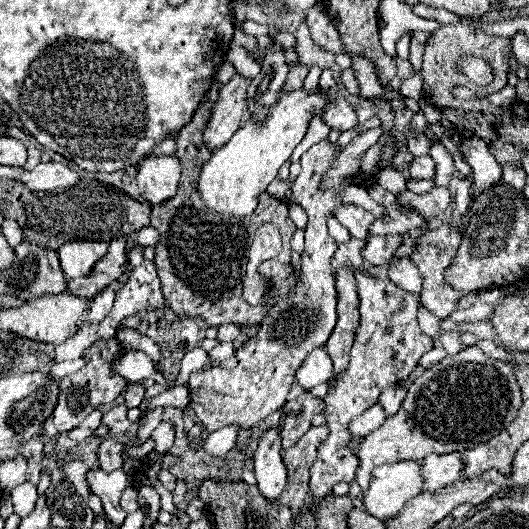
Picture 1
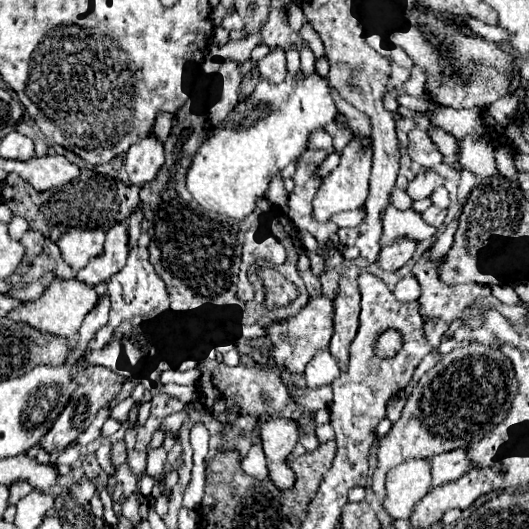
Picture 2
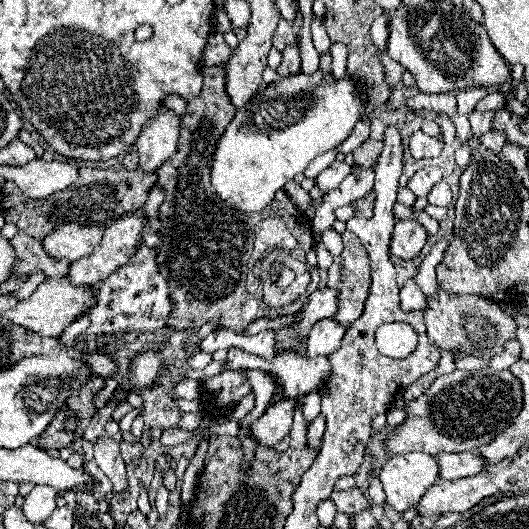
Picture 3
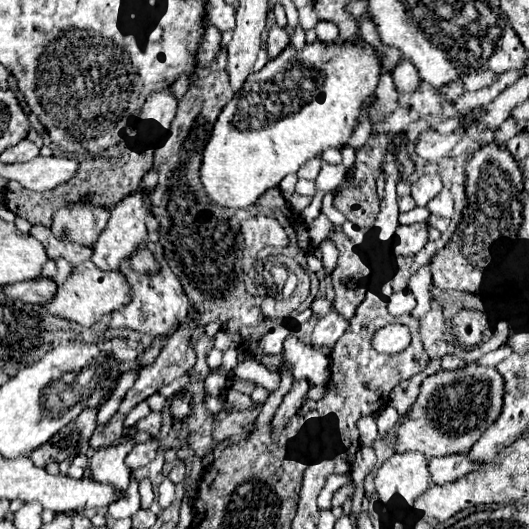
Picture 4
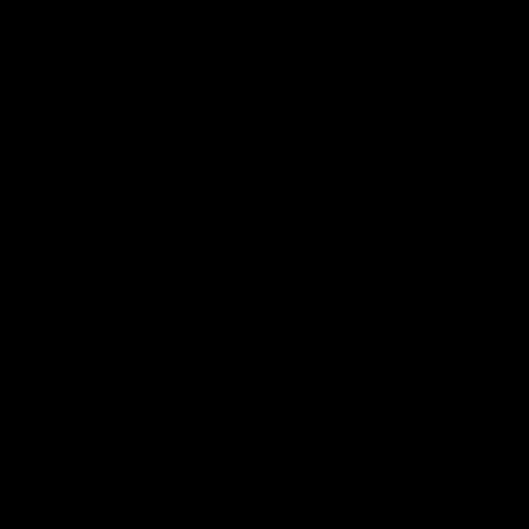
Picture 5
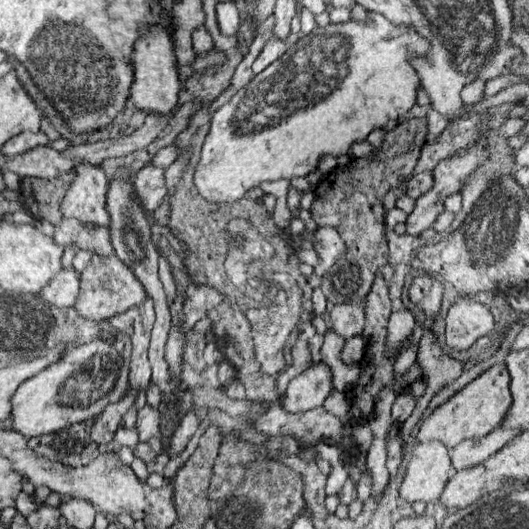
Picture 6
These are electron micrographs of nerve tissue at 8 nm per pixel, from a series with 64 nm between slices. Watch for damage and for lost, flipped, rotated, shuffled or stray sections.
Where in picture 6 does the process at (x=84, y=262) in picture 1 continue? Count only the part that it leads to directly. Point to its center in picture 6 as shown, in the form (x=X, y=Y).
(x=88, y=200)

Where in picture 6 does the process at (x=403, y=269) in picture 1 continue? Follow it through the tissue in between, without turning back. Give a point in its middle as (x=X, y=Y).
(x=402, y=323)

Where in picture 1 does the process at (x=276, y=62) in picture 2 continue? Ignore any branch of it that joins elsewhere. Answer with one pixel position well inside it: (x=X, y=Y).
(x=298, y=74)

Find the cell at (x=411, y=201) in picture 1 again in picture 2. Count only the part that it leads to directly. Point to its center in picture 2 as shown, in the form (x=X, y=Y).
(x=435, y=216)

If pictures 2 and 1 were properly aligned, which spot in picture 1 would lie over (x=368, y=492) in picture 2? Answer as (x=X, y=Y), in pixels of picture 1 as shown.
(x=357, y=488)

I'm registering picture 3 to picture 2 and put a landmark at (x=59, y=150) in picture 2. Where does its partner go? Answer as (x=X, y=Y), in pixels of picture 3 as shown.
(x=54, y=157)

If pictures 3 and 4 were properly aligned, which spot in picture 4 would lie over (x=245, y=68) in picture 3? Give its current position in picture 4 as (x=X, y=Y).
(x=241, y=62)

